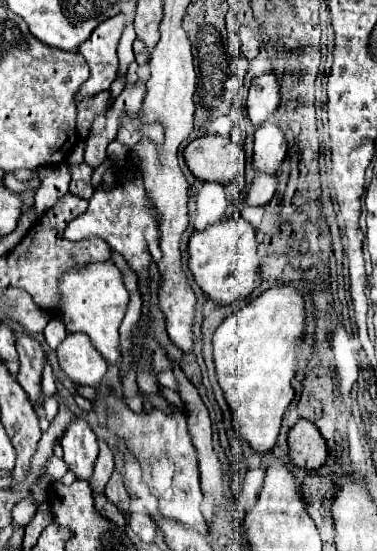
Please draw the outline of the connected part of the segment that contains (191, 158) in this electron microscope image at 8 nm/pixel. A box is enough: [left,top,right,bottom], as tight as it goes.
[183,137,245,185]

